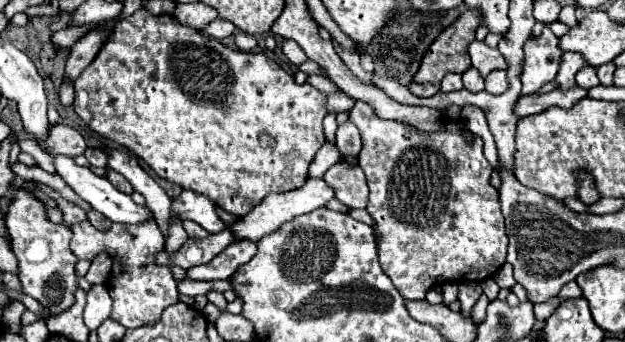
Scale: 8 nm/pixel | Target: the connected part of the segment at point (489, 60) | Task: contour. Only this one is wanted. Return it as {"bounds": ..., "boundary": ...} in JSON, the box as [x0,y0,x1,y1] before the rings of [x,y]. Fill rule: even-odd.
{"bounds":[470,41,508,77],"boundary":[[[474,41],[470,45],[470,59],[472,59],[472,67],[478,69],[478,73],[482,77],[486,77],[490,71],[494,69],[508,69],[504,55],[500,53],[498,47],[488,47],[486,41]]]}

